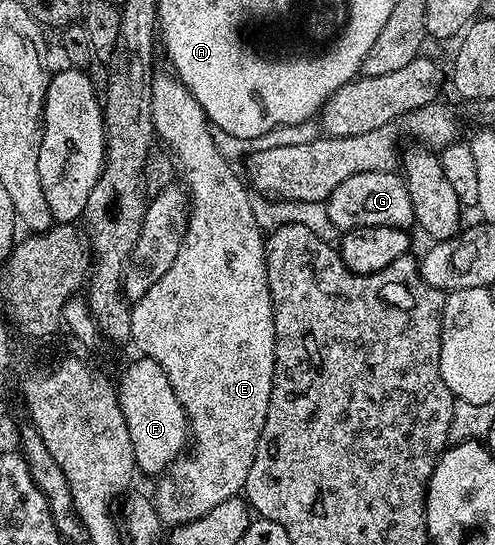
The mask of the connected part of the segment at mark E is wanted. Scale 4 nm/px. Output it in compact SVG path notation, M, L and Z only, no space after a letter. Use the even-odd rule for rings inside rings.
M170 73L167 74L154 75L151 78L153 128L156 139L166 147L171 157L175 159L178 177L187 191L189 199L187 231L185 232L185 240L177 252L177 260L173 260L173 264L169 264L169 272L165 272L165 276L161 276L161 280L157 280L157 284L153 284L153 288L149 288L149 292L145 292L145 296L141 296L141 300L137 300L131 306L131 342L139 349L138 353L142 357L152 358L157 360L157 364L161 364L165 376L169 376L169 384L173 384L173 392L177 392L177 400L181 400L187 413L193 449L186 456L171 463L169 467L171 479L163 476L156 481L160 482L155 486L155 502L153 501L155 517L164 527L174 528L205 516L205 512L213 512L213 508L217 508L217 504L221 504L221 500L229 500L242 491L245 480L249 476L249 468L253 464L257 440L265 428L265 420L269 412L269 396L275 383L275 313L273 312L269 280L267 279L265 230L262 230L264 227L261 225L256 203L254 201L251 203L252 191L241 174L241 179L239 179L238 172L234 170L236 167L226 158L223 158L221 151L218 150L218 145L214 143L212 127L207 121L207 114L201 108L201 104L196 100L194 94L179 81L178 77L172 76Z

